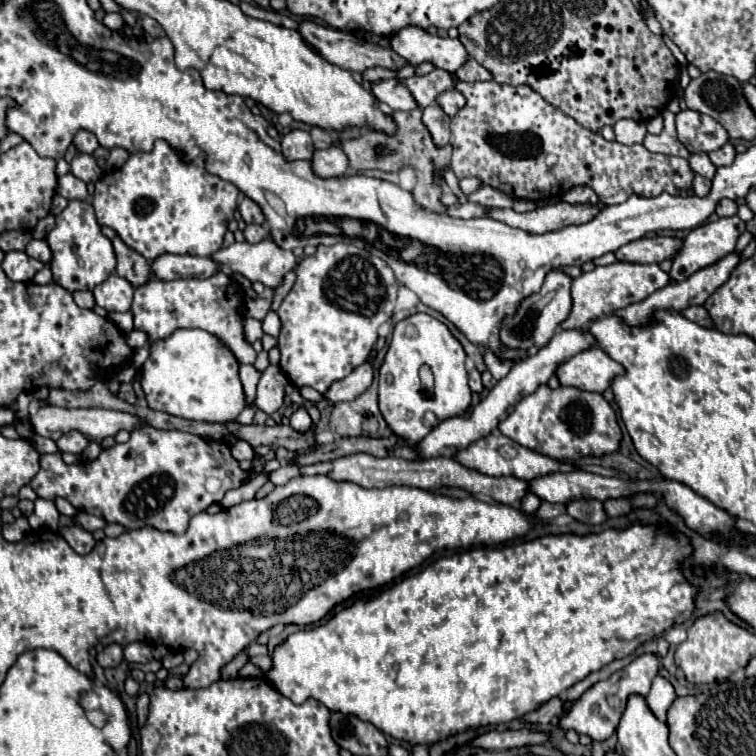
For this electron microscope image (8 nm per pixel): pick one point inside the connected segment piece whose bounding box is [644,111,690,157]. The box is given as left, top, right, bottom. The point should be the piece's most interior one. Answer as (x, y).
(667, 142)

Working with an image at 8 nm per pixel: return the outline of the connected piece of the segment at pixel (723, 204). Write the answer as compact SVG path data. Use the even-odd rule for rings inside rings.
M720 199L716 205L718 217L732 217L732 215L736 215L736 211L738 211L738 205L732 199Z

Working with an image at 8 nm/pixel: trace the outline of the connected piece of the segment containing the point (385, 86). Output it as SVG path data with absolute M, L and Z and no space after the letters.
M396 79L374 83L374 85L370 85L370 91L382 105L388 105L390 109L396 109L396 111L412 111L412 109L420 107L418 101L414 99L414 95L410 93L410 89L402 83L398 83Z

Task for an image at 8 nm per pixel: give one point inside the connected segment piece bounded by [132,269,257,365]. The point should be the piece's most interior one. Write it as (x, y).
(216, 304)

